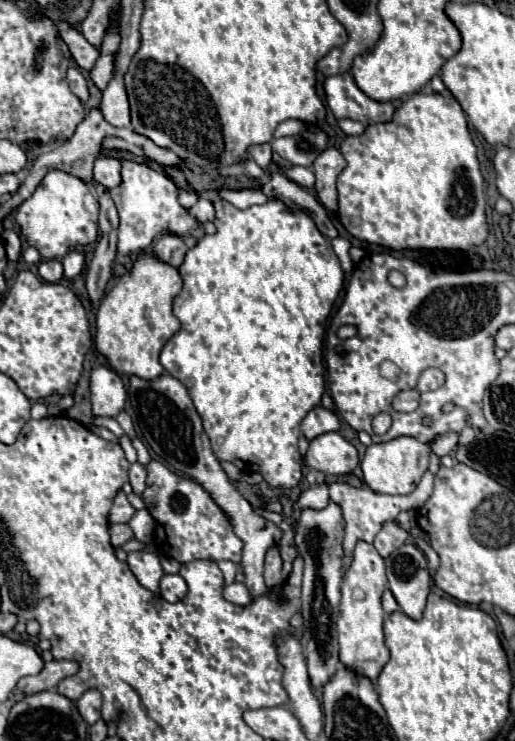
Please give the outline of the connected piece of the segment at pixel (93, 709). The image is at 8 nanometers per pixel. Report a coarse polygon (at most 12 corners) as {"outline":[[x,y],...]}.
{"outline":[[87,690],[75,704],[89,724],[101,718],[99,692]]}

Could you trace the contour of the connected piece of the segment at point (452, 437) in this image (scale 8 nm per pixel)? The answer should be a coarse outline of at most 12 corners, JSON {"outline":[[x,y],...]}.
{"outline":[[443,434],[431,442],[437,456],[451,454],[459,434]]}

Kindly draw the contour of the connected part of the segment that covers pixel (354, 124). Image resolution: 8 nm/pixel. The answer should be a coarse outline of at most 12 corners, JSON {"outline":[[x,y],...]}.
{"outline":[[349,118],[337,120],[345,134],[363,132],[363,124]]}

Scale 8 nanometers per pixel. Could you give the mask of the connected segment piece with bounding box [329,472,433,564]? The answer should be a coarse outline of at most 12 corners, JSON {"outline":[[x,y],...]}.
{"outline":[[427,472],[407,496],[347,482],[329,486],[343,508],[345,564],[355,540],[373,542],[401,510],[419,510],[433,490]]}

